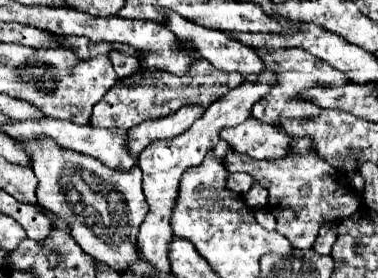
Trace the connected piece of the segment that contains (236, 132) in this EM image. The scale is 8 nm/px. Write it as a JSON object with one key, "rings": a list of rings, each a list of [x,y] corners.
{"rings":[[[248,117],[238,127],[224,129],[220,137],[228,141],[234,151],[250,155],[254,159],[284,159],[284,155],[290,155],[286,151],[286,147],[290,145],[290,137],[280,129],[260,123],[254,117]]]}

